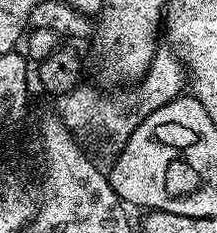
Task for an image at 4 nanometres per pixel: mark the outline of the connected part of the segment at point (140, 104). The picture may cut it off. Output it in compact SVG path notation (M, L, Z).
M160 47L156 51L147 72L130 86L123 86L120 92L112 96L102 96L93 85L88 82L80 83L67 96L58 101L57 114L63 119L63 125L70 128L72 133L100 132L107 140L112 140L115 146L121 146L137 130L137 126L153 110L161 110L171 100L175 100L185 92L185 69L183 61L175 55L170 47Z

